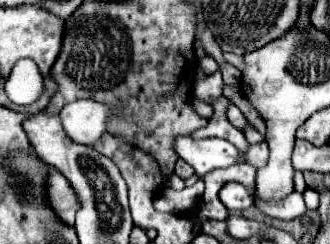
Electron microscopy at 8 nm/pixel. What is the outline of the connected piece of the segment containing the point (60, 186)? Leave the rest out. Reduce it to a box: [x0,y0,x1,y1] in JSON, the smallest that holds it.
[47,168,79,226]

